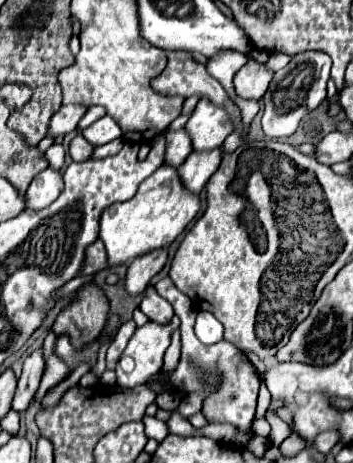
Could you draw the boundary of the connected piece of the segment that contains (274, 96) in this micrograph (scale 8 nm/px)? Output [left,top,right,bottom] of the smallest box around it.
[261,51,331,139]

